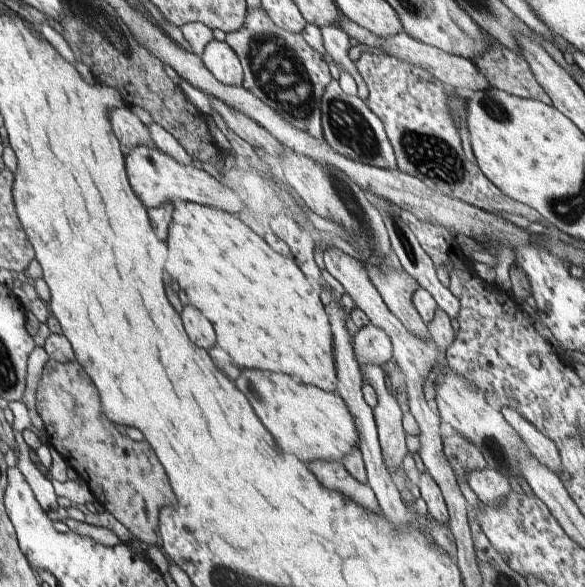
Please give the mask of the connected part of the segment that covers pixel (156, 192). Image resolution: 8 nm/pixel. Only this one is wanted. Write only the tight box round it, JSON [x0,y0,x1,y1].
[128,146,245,214]

